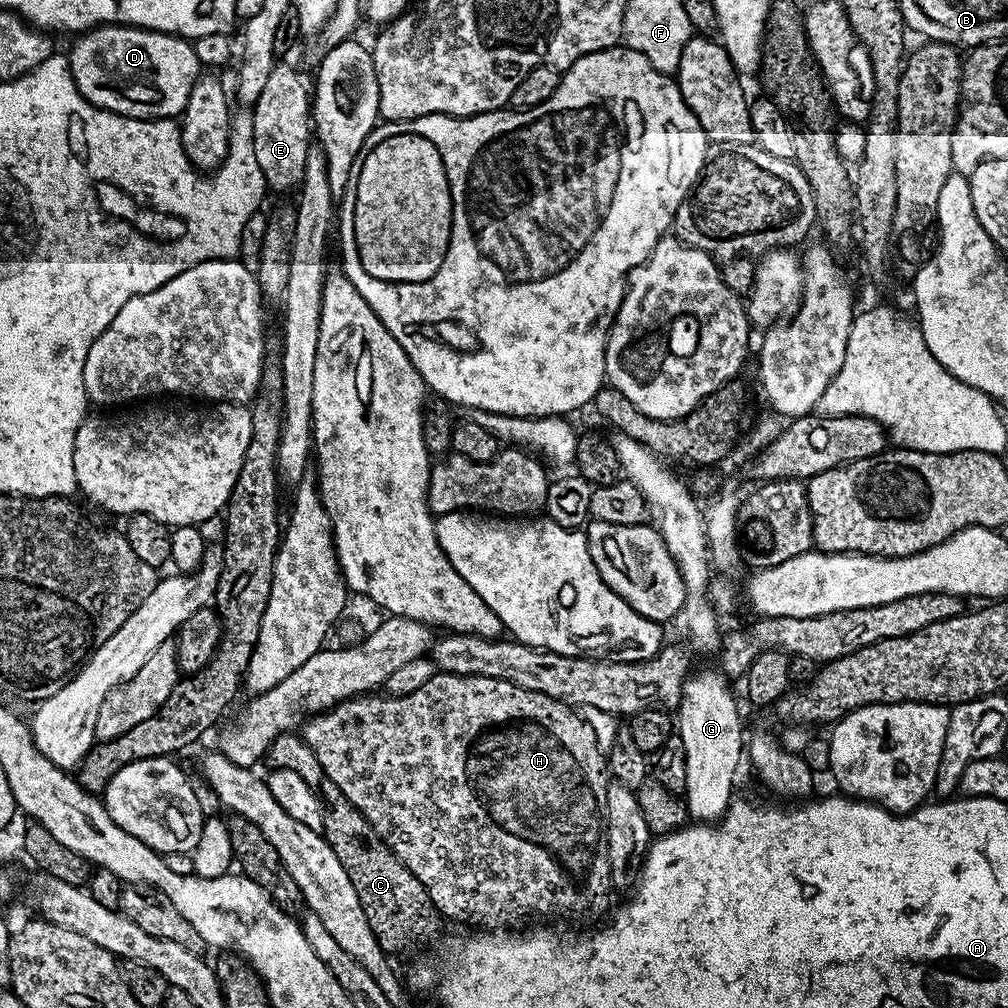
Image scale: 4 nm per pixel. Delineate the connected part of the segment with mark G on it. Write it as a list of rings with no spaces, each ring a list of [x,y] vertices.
[[[719,671],[700,672],[689,675],[684,681],[684,697],[680,699],[678,709],[678,734],[686,750],[686,790],[684,796],[688,805],[688,814],[696,822],[716,822],[728,811],[734,799],[732,783],[736,780],[736,771],[746,752],[746,732],[740,725],[740,712],[736,709],[736,700],[728,689],[729,681]]]

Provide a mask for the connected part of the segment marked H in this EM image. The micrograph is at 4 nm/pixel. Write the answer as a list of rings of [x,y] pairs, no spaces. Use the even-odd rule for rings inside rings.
[[[440,672],[430,678],[424,686],[415,690],[414,693],[406,694],[404,697],[394,697],[387,694],[363,694],[344,700],[325,712],[313,715],[303,725],[302,735],[304,741],[310,746],[310,750],[314,750],[318,762],[322,762],[322,770],[326,770],[326,778],[330,778],[330,782],[334,782],[334,786],[338,786],[338,790],[342,790],[342,794],[346,794],[346,798],[350,798],[353,806],[368,819],[377,836],[388,845],[388,849],[412,871],[414,878],[418,878],[418,882],[422,882],[422,886],[426,886],[426,890],[432,899],[432,904],[436,907],[441,917],[448,919],[449,916],[452,920],[465,920],[468,924],[476,924],[472,926],[480,930],[504,930],[509,926],[519,925],[516,923],[519,920],[526,919],[527,916],[564,916],[567,912],[572,916],[580,916],[583,912],[590,911],[595,904],[602,903],[608,888],[611,889],[613,887],[612,867],[608,865],[608,849],[604,843],[604,807],[606,806],[606,790],[610,783],[610,773],[606,767],[606,756],[598,748],[598,739],[595,737],[594,730],[580,717],[579,711],[575,707],[563,704],[561,700],[555,700],[546,694],[538,694],[534,690],[522,690],[522,686],[514,686],[514,682],[502,682],[498,678],[455,676],[449,672]]]

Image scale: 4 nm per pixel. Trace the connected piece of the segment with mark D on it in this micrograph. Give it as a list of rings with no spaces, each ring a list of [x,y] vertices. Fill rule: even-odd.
[[[101,24],[98,28],[89,28],[87,32],[81,32],[75,37],[72,44],[72,52],[67,53],[68,65],[72,71],[72,77],[76,83],[76,89],[89,100],[95,108],[104,108],[107,112],[113,112],[119,116],[129,116],[135,120],[167,120],[181,115],[190,98],[190,92],[194,90],[197,78],[202,74],[202,65],[198,62],[198,54],[195,47],[185,37],[172,36],[168,32],[152,32],[148,28],[134,28],[127,24]]]

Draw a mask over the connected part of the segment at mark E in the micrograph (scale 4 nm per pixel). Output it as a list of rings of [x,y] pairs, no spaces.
[[[277,62],[270,70],[270,78],[266,82],[266,86],[262,89],[262,94],[258,94],[255,104],[251,105],[250,111],[252,113],[252,125],[254,126],[254,154],[258,158],[258,166],[262,166],[262,174],[266,178],[268,188],[276,192],[288,192],[299,189],[300,182],[303,178],[303,172],[306,170],[306,156],[307,151],[310,150],[314,144],[314,125],[312,122],[312,96],[310,95],[310,88],[304,85],[304,80],[291,68],[290,65],[284,64],[288,62]]]

